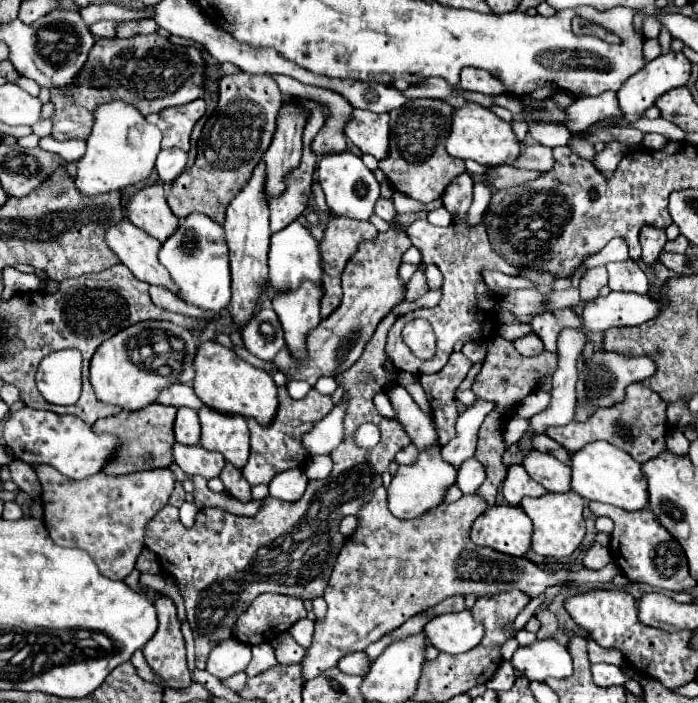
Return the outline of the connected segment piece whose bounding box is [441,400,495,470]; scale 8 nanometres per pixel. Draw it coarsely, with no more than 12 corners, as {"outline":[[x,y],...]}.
{"outline":[[477,400],[457,420],[457,436],[441,446],[445,462],[459,466],[473,458],[477,430],[495,408]]}

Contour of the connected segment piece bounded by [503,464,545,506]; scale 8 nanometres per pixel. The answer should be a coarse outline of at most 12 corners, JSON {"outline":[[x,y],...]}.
{"outline":[[521,464],[509,466],[503,496],[517,506],[523,496],[537,498],[545,488]]}

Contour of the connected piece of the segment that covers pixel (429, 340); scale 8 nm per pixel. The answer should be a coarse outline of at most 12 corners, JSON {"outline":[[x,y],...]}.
{"outline":[[411,320],[403,340],[413,354],[429,360],[437,340],[427,320]]}

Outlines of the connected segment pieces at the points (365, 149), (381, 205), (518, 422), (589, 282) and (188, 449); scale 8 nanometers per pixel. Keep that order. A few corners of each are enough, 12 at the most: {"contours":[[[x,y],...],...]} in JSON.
{"contours":[[[353,108],[345,136],[381,160],[389,150],[389,114]],[[380,197],[375,214],[390,223],[397,214],[393,200]],[[512,418],[503,432],[507,448],[528,431],[530,420]],[[605,266],[591,268],[579,282],[581,300],[595,300],[607,284]],[[173,444],[175,464],[189,476],[219,476],[225,458],[203,446]]]}

